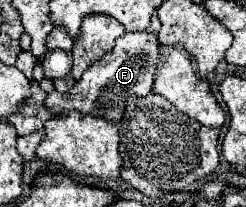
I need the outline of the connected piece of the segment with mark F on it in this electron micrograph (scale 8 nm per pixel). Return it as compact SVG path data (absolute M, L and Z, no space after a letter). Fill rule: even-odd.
M130 32L116 40L116 46L112 54L108 54L104 60L98 60L98 64L92 64L82 78L72 86L66 94L50 92L46 96L46 106L52 112L64 112L64 110L76 110L80 114L94 114L98 118L110 120L114 124L122 122L122 112L126 110L128 98L132 96L148 96L154 88L154 68L158 62L158 38L154 32Z

